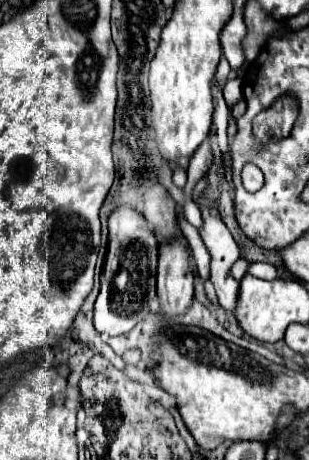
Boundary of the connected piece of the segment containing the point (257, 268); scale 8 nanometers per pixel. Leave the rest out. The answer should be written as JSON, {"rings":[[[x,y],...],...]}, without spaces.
{"rings":[[[250,263],[246,273],[254,275],[254,277],[260,277],[260,279],[276,279],[278,277],[276,267],[270,265],[270,263]]]}

